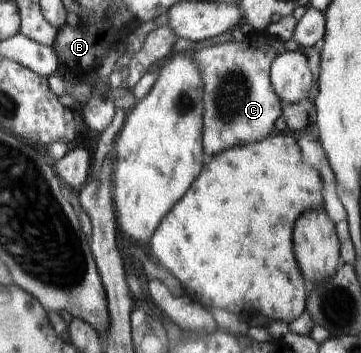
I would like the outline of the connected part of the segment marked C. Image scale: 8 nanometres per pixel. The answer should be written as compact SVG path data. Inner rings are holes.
M267 29L252 31L244 35L243 40L226 41L221 44L194 50L189 59L196 64L202 76L202 108L203 111L203 140L204 160L216 156L222 150L228 150L232 146L244 146L246 142L260 142L275 129L275 122L282 115L283 106L275 93L273 93L270 81L270 68L276 56L286 52L285 44Z

